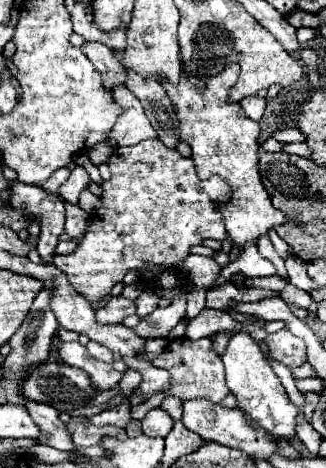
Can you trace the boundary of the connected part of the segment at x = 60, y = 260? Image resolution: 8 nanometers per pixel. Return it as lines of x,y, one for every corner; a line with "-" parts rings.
148,139
132,147
116,147
108,165
112,179
102,183
102,207
90,215
86,235
74,253
54,257
54,265
90,303
106,297
130,269
152,277
144,269
146,261
172,269
202,239
226,239
222,215
214,211
214,203
226,199
230,189
222,179
198,179
192,159
168,149
160,139

